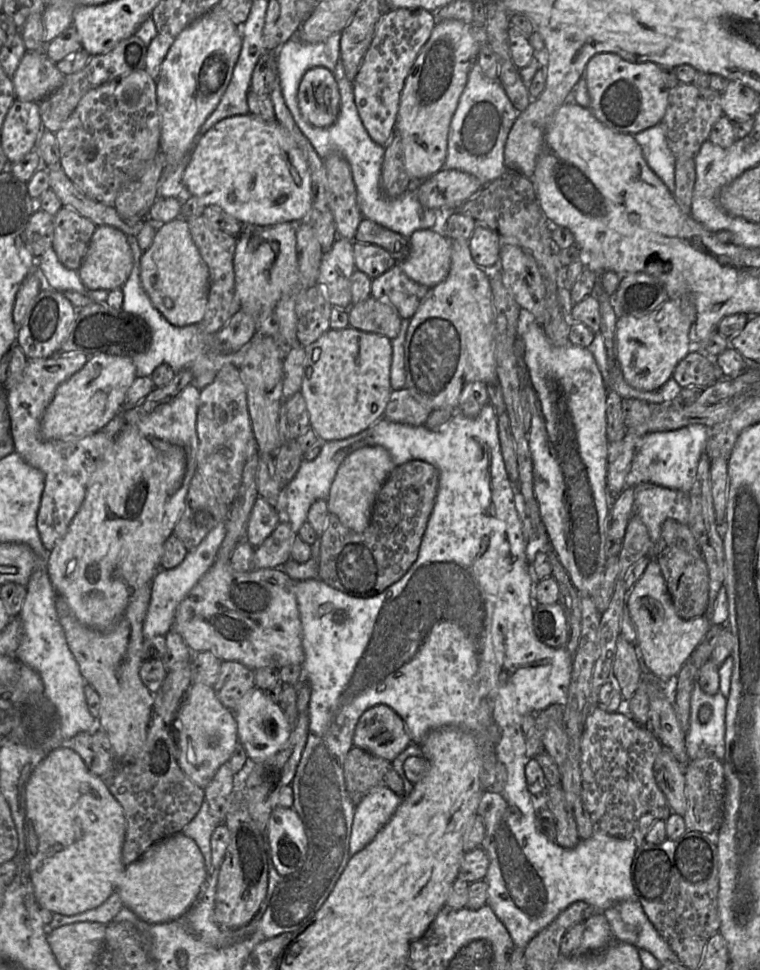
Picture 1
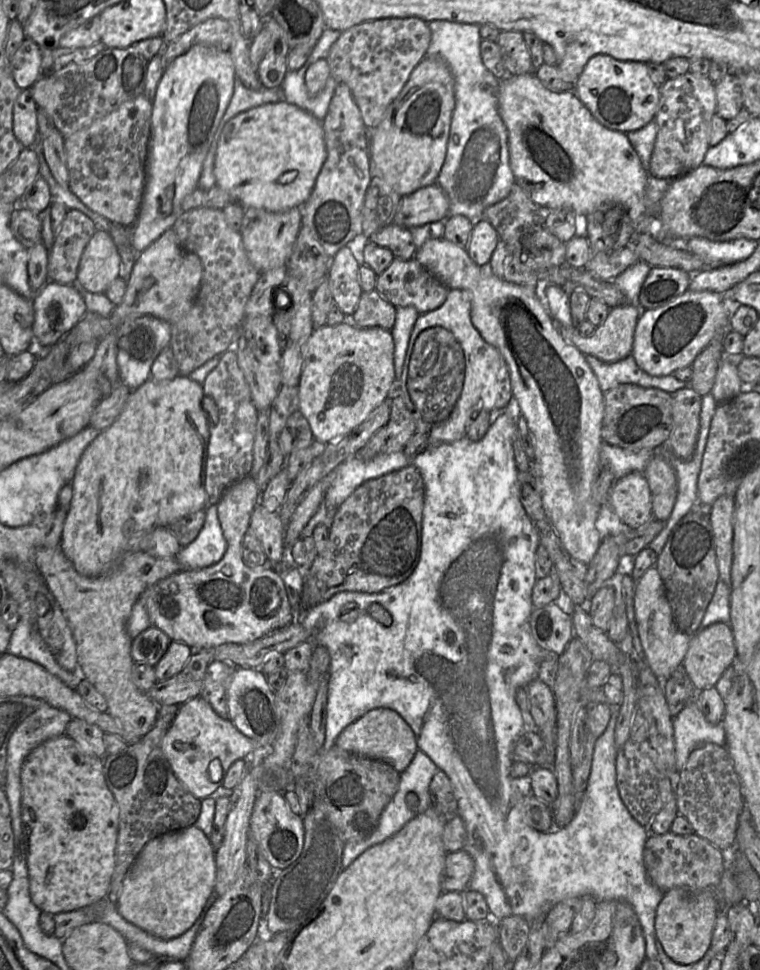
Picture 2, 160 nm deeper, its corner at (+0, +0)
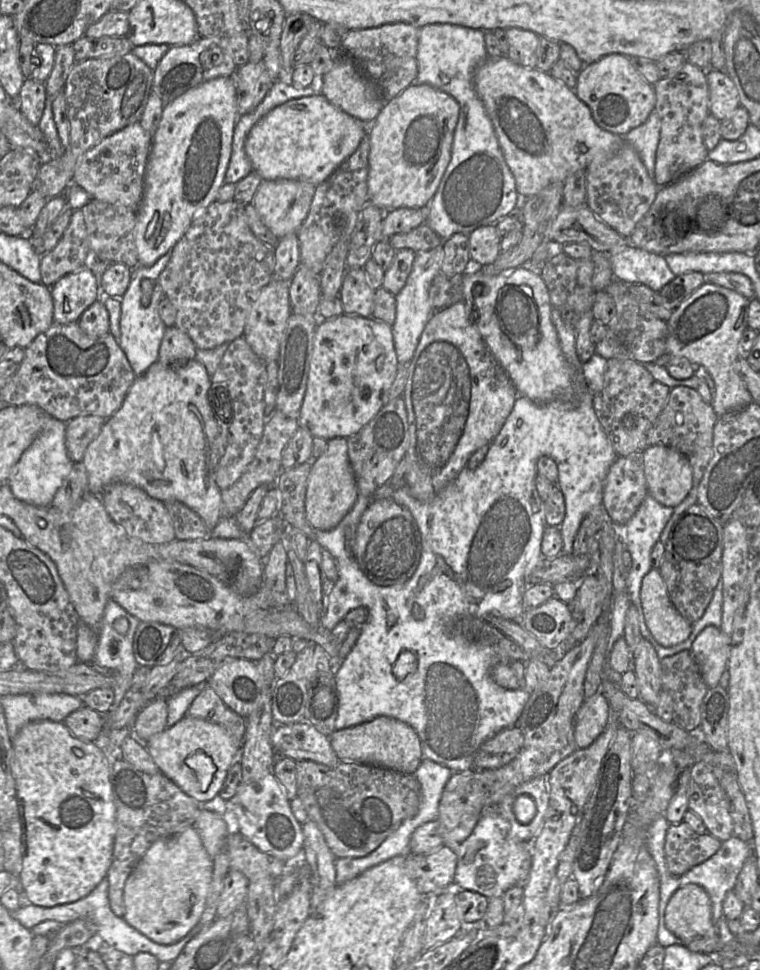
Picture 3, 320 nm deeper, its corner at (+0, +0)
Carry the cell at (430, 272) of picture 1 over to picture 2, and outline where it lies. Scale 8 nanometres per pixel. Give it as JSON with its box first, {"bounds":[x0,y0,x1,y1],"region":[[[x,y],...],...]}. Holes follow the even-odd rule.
{"bounds":[414,238,604,565],"region":[[[445,238],[429,239],[415,252],[414,258],[429,272],[431,272],[438,280],[440,280],[449,289],[460,289],[469,292],[471,295],[471,320],[475,328],[479,331],[483,339],[490,345],[494,346],[502,355],[509,372],[510,383],[512,388],[513,400],[518,403],[522,415],[525,417],[530,433],[533,438],[534,458],[529,460],[530,470],[536,481],[536,486],[542,497],[542,505],[546,515],[546,519],[557,532],[562,544],[568,553],[575,559],[584,564],[589,565],[595,556],[602,538],[595,527],[601,506],[597,505],[592,499],[592,488],[600,473],[600,447],[603,443],[601,430],[604,418],[604,393],[601,390],[597,377],[586,361],[585,355],[574,345],[567,342],[560,334],[557,324],[550,315],[549,311],[542,304],[536,294],[535,287],[527,287],[504,281],[493,274],[489,264],[478,266],[469,257],[467,250],[462,248]]]}

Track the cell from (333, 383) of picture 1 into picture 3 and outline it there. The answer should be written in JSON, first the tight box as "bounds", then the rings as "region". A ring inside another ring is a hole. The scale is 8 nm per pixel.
{"bounds":[298,313,398,440],"region":[[[345,313],[321,320],[315,330],[307,386],[298,416],[299,426],[313,437],[326,440],[349,438],[358,433],[386,405],[386,394],[398,369],[392,327],[386,322]]]}

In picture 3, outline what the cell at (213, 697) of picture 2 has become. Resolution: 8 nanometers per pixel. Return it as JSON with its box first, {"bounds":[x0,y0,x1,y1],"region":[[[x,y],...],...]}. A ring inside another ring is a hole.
{"bounds":[186,684,246,746],"region":[[[205,684],[200,694],[193,700],[186,715],[223,726],[242,746],[246,718],[226,706],[209,684]]]}

